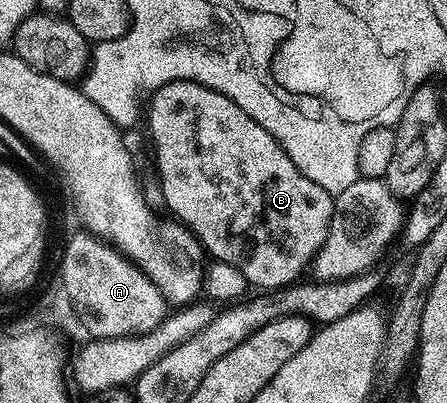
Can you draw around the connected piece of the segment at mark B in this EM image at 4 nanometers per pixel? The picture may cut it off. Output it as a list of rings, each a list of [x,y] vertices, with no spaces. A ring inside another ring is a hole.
[[[173,81],[167,85],[161,85],[160,88],[153,90],[149,97],[150,137],[154,140],[154,153],[158,156],[156,170],[159,173],[159,183],[163,185],[166,209],[174,212],[175,214],[171,214],[187,229],[194,232],[205,252],[213,260],[232,263],[232,267],[236,267],[236,271],[240,271],[240,275],[244,275],[246,282],[253,288],[255,285],[255,290],[269,291],[295,284],[305,274],[302,273],[305,269],[307,272],[308,266],[313,262],[328,235],[328,227],[334,210],[332,194],[324,191],[324,187],[312,183],[312,179],[304,176],[296,167],[296,163],[292,163],[292,159],[288,159],[284,147],[280,147],[280,143],[276,139],[272,139],[272,135],[268,135],[268,131],[264,131],[264,127],[260,127],[260,123],[256,123],[256,119],[252,119],[252,115],[244,115],[244,111],[240,111],[240,107],[236,107],[236,103],[232,99],[191,81]]]

